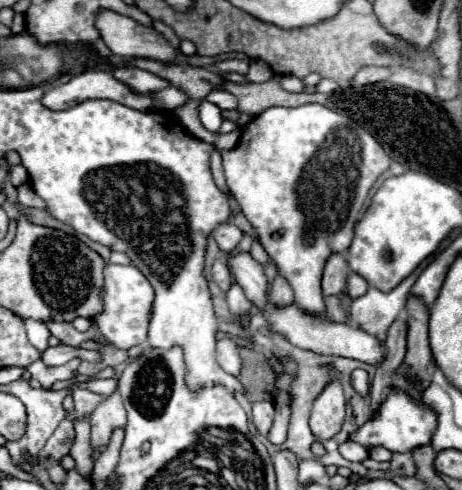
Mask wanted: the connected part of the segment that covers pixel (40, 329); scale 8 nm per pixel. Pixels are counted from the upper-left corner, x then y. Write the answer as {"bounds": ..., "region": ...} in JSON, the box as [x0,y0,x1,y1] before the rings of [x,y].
{"bounds":[23,320,51,352],"region":[[[23,320],[25,322],[25,328],[27,328],[27,338],[29,342],[39,350],[39,352],[45,352],[47,348],[47,342],[51,338],[51,332],[47,330],[47,326],[43,322],[37,322],[37,320]]]}

